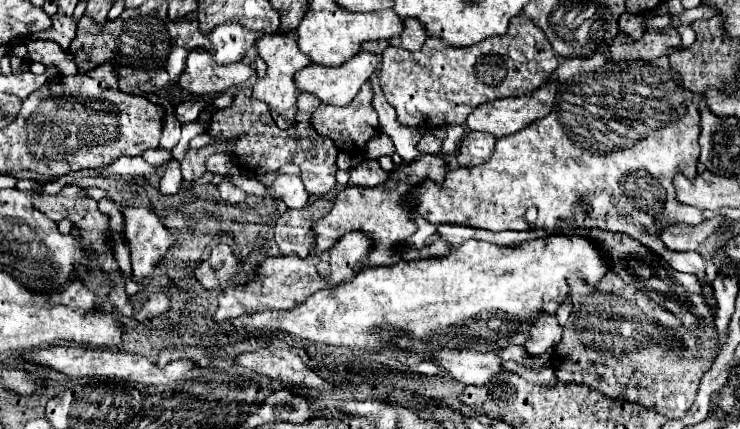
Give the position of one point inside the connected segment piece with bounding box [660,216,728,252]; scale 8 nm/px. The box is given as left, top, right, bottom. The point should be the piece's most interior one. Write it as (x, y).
(682, 237)

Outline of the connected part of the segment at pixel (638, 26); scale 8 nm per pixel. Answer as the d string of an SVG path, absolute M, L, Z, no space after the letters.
M624 12L624 16L620 16L620 22L618 22L618 30L624 32L626 36L632 36L632 38L640 38L644 34L644 28L642 28L642 20L644 16L642 14L632 14L632 12Z

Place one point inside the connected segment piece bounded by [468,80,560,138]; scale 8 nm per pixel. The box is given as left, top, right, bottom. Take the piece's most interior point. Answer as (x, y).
(501, 117)

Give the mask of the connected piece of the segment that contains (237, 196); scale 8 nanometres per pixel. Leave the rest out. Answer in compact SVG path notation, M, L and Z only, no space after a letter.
M222 182L222 184L218 186L218 190L220 190L222 200L228 202L228 204L238 204L238 202L244 202L244 200L246 200L246 192L242 192L240 188L232 186L230 182Z

